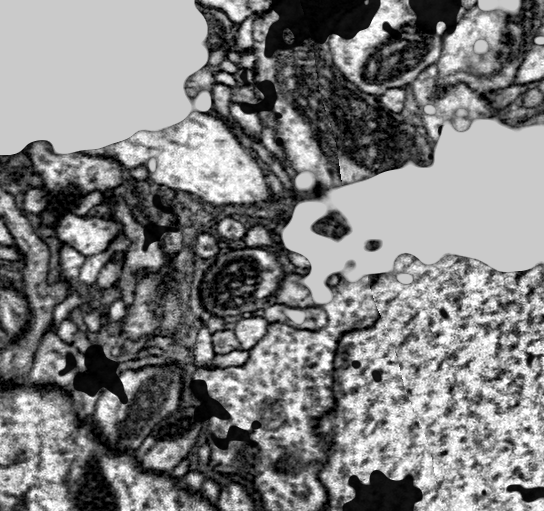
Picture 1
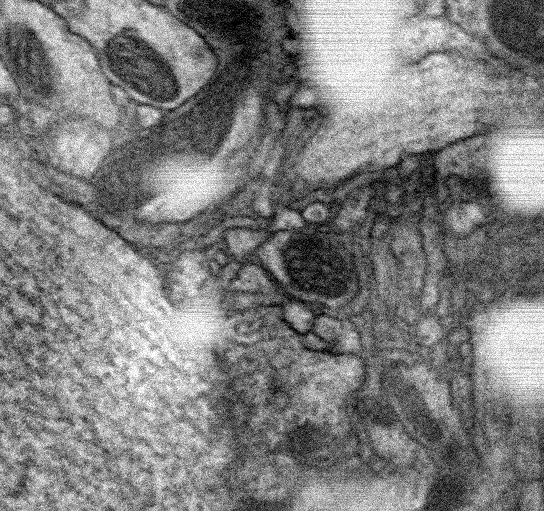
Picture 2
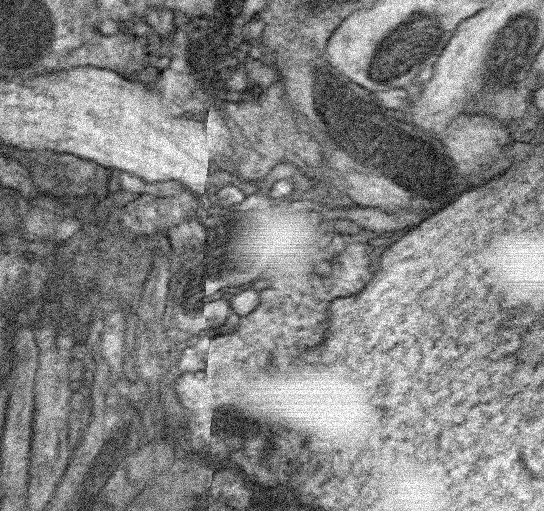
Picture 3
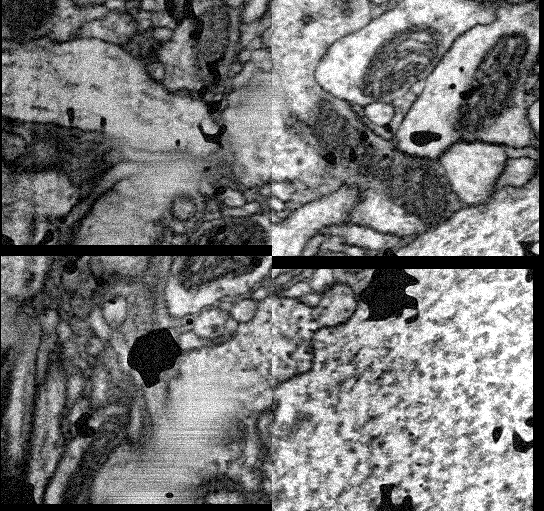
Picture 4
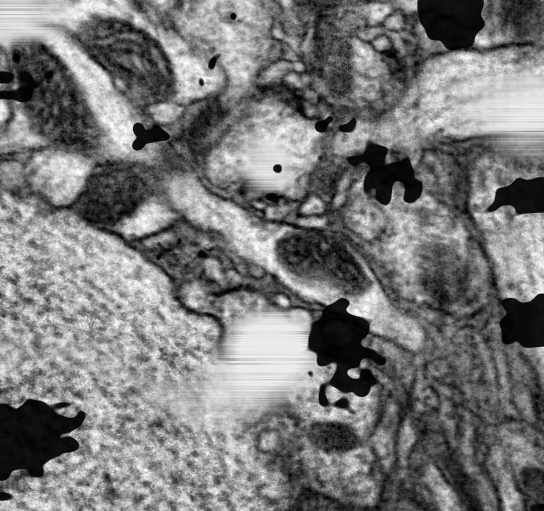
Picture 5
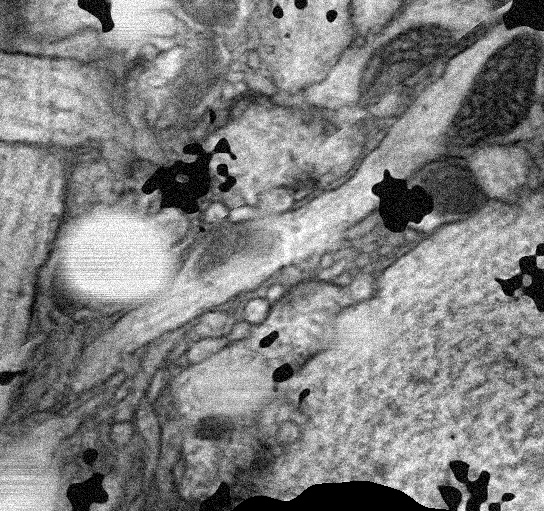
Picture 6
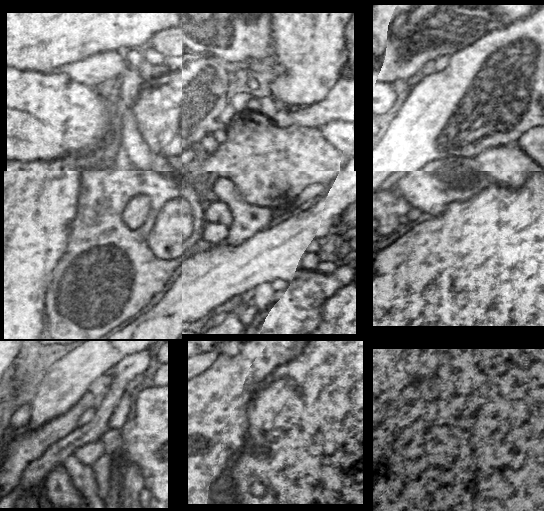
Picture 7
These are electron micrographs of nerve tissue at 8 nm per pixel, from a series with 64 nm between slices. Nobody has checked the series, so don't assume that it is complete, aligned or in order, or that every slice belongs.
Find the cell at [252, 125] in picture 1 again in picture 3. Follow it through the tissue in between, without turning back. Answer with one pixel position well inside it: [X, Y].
[239, 82]

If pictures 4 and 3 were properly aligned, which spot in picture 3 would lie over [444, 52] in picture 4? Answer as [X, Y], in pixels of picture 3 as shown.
[451, 35]

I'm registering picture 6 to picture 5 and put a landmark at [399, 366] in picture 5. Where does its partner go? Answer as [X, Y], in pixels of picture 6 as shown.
[157, 357]

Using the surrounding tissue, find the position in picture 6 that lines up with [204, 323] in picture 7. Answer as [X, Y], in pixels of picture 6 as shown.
[229, 305]

